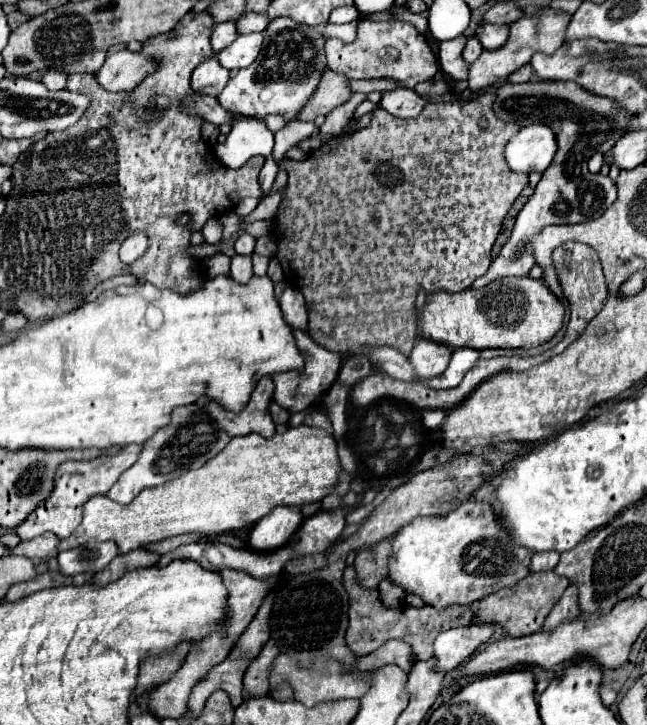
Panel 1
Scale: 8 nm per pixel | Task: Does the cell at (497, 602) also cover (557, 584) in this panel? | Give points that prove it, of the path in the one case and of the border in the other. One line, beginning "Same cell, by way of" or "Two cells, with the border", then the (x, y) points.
Same cell, by way of (527, 596)

